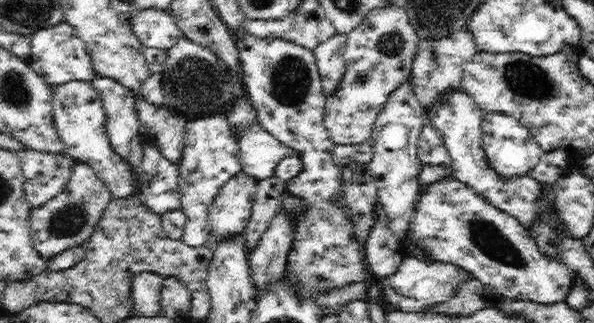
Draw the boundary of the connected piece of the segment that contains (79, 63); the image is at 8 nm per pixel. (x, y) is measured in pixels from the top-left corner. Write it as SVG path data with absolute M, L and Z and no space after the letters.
M66 22L57 24L49 29L36 31L31 37L31 54L28 63L36 73L44 77L49 85L59 85L73 80L91 82L95 70L85 42L76 31Z

